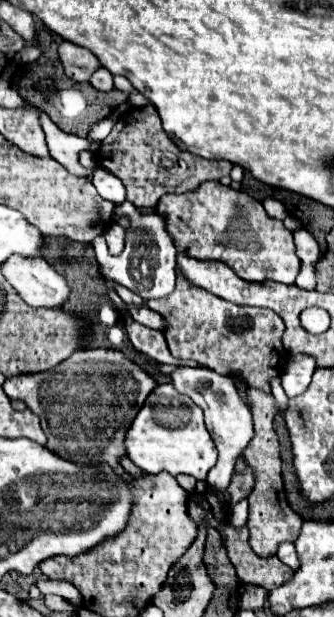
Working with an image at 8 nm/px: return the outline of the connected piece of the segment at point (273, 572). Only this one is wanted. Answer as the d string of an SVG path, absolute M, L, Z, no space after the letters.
M225 524L223 530L227 536L229 560L237 568L237 574L243 582L267 586L267 590L273 590L293 578L293 570L285 566L277 556L263 560L251 550L247 526L241 532L237 532L233 526Z

